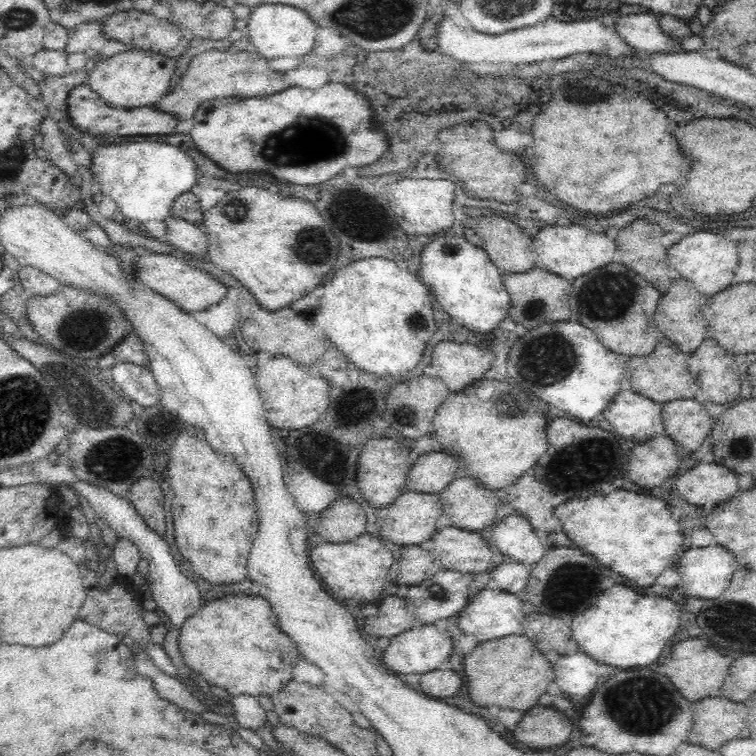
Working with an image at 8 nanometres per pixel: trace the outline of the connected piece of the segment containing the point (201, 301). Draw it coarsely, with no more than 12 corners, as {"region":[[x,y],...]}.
{"region":[[141,251],[137,281],[184,310],[206,310],[228,285],[174,254]]}

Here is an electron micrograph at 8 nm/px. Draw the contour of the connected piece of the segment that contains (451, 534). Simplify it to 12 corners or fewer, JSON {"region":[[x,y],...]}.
{"region":[[450,526],[431,542],[443,568],[471,576],[493,567],[478,531]]}

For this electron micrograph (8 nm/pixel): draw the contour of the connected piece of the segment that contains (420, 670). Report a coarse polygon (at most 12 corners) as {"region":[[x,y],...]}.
{"region":[[433,624],[391,637],[383,664],[399,676],[438,669],[453,641]]}

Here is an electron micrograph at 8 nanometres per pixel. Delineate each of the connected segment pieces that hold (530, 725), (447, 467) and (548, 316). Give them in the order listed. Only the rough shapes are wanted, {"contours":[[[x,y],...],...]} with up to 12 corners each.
{"contours":[[[534,705],[512,734],[532,750],[572,734],[568,712]],[[443,449],[424,453],[407,474],[405,490],[438,494],[458,460]],[[536,266],[502,273],[509,316],[532,330],[570,318],[571,281]]]}

